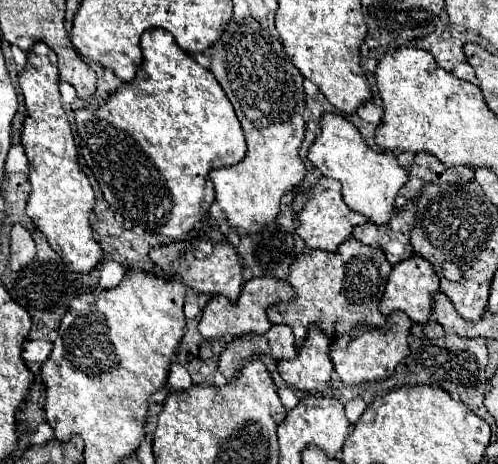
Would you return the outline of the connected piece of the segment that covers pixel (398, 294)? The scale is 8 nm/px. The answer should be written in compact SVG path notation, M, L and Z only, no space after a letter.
M412 255L410 259L404 259L392 267L392 273L388 275L388 281L386 281L384 297L380 301L380 311L384 315L390 315L392 311L400 309L400 311L406 311L406 315L414 323L426 323L432 309L432 293L436 293L438 289L440 289L440 279L432 263L428 263L420 255Z

